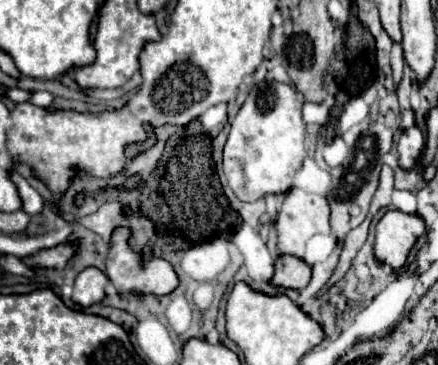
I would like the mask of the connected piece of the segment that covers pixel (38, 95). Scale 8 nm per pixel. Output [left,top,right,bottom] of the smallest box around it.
[29,90,53,108]

